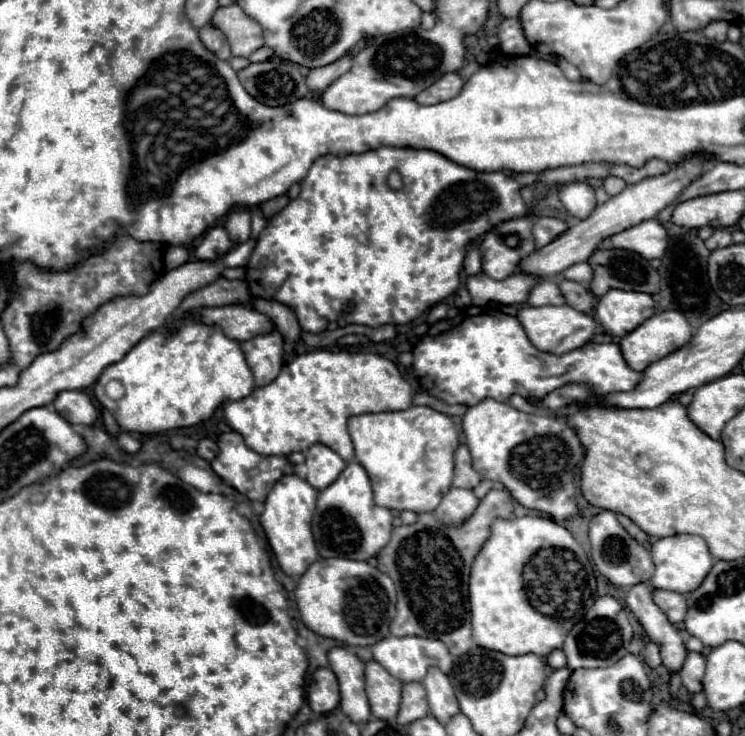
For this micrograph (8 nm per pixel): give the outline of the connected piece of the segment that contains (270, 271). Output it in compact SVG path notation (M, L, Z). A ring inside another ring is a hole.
M379 146L375 150L367 150L361 154L347 154L347 156L335 156L335 154L325 154L317 158L307 174L307 178L301 182L301 194L291 200L281 212L277 212L267 226L263 228L257 246L251 254L251 260L247 264L247 278L245 282L249 284L249 290L255 296L267 298L267 300L277 300L289 306L301 324L303 330L307 332L323 332L329 322L335 322L339 316L343 316L349 324L365 324L365 326L381 326L381 324L393 324L393 326L403 326L413 320L417 320L423 312L433 308L435 304L443 302L455 290L459 288L459 270L463 268L463 258L469 240L485 234L493 224L491 224L491 214L511 214L511 218L523 218L527 214L527 206L521 198L521 186L505 172L477 172L471 168L465 168L443 154L435 150L425 150L425 148L395 148L395 146ZM391 170L397 170L403 178L403 188L401 190L391 190L387 186L387 176Z

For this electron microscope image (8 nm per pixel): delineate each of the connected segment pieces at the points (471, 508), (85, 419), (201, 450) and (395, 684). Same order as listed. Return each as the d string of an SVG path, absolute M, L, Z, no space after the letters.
M451 488L435 508L435 516L443 524L461 524L465 516L471 516L479 504L479 498L473 494L473 490L467 488Z
M81 390L59 392L53 406L71 424L93 424L97 420L97 406L93 398Z
M203 438L203 440L199 442L197 454L199 454L201 458L205 458L205 460L213 460L213 458L217 456L217 452L219 452L219 448L217 448L217 444L215 444L211 438Z
M375 660L365 664L365 692L371 714L379 720L393 720L401 704L401 680L393 678Z

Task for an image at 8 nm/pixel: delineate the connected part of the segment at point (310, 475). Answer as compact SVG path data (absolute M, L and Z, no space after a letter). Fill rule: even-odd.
M313 444L307 450L305 466L307 466L307 474L305 474L307 482L313 484L313 488L323 490L323 488L327 488L343 472L345 462L329 446L325 446L325 444Z

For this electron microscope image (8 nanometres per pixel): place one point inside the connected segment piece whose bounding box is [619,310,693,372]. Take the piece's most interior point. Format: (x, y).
(667, 331)

